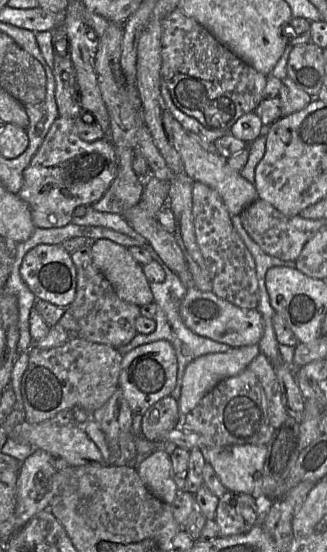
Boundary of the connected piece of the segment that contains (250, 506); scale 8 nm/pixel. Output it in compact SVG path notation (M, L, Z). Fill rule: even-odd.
M227 492L219 498L214 521L220 536L246 534L259 523L259 509L249 494Z

